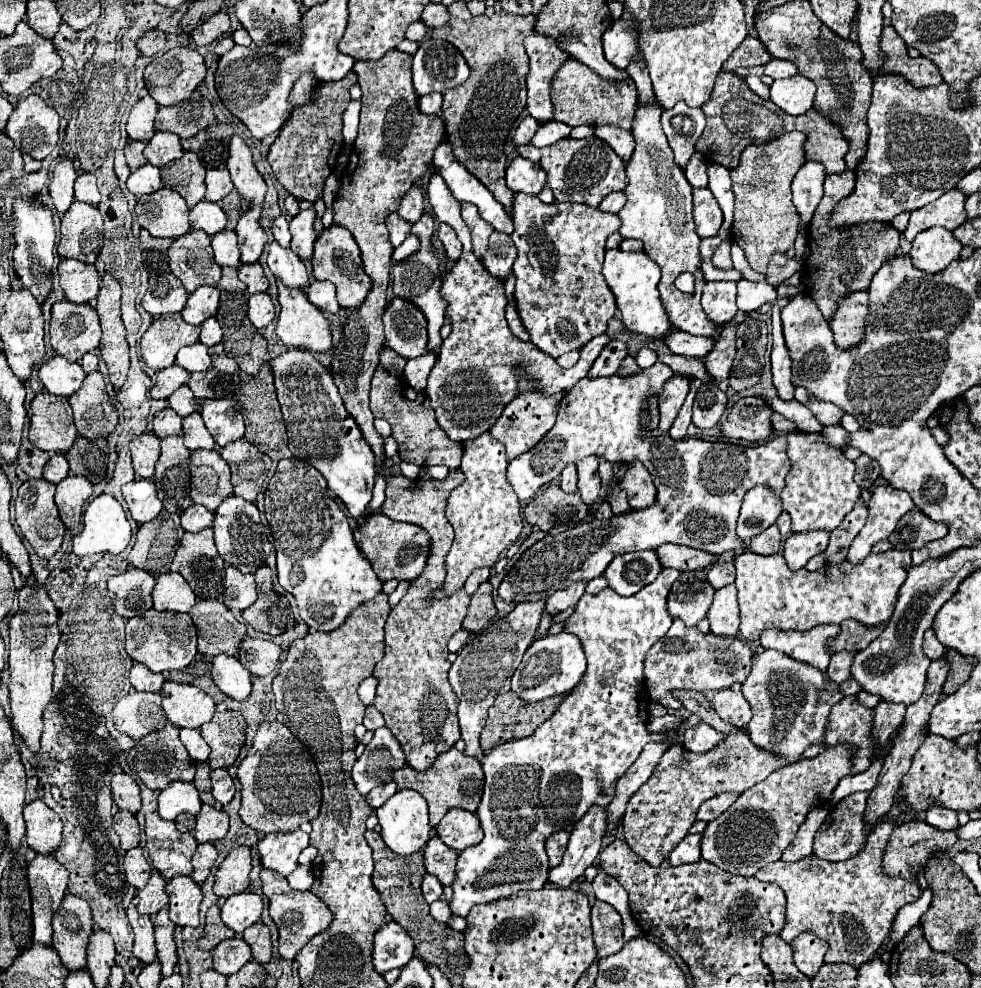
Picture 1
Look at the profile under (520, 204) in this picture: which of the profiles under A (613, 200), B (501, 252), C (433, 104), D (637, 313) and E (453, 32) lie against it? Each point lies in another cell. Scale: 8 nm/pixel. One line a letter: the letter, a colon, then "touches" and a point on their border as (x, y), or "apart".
A: touches (607, 211)
B: touches (516, 251)
C: apart
D: touches (608, 285)
E: touches (512, 204)

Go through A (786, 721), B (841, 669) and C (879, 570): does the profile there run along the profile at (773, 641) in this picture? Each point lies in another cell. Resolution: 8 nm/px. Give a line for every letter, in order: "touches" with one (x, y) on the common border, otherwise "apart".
A: touches (796, 659)
B: touches (829, 662)
C: touches (795, 630)

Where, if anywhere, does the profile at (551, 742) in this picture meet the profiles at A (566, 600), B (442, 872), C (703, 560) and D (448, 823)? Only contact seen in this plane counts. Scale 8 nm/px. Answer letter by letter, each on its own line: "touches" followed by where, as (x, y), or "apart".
A: touches (579, 599)
B: touches (455, 869)
C: touches (674, 568)
D: touches (482, 831)

